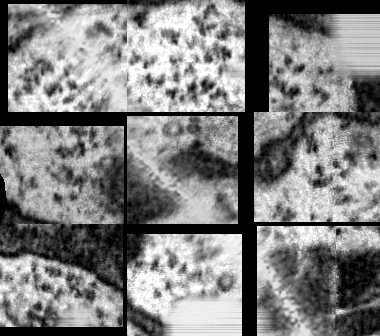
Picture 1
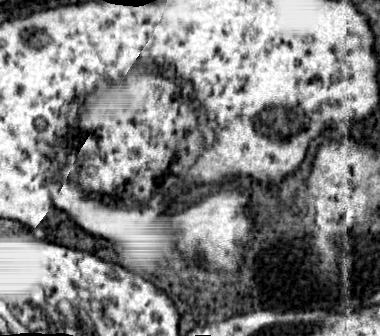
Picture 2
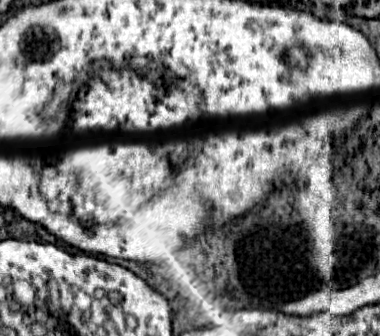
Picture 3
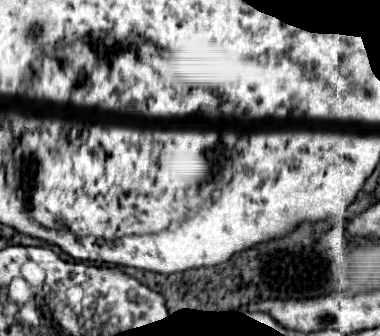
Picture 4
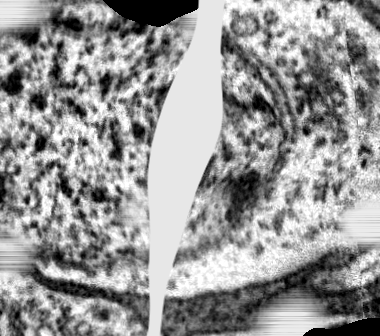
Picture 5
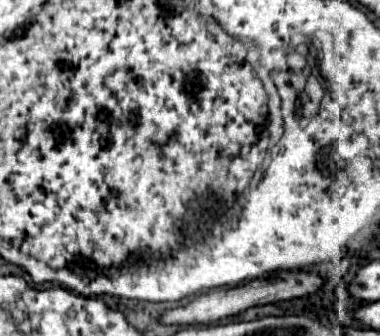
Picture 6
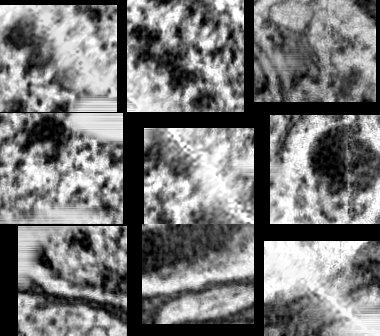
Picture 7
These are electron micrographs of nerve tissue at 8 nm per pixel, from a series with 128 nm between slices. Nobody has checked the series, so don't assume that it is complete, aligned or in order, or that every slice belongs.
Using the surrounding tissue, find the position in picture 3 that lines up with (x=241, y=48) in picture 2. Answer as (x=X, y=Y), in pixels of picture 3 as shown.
(x=235, y=82)

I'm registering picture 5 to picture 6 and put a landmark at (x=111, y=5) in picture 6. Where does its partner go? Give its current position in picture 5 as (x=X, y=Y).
(x=91, y=3)

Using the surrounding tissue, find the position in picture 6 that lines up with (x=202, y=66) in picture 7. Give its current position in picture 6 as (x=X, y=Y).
(x=219, y=73)

